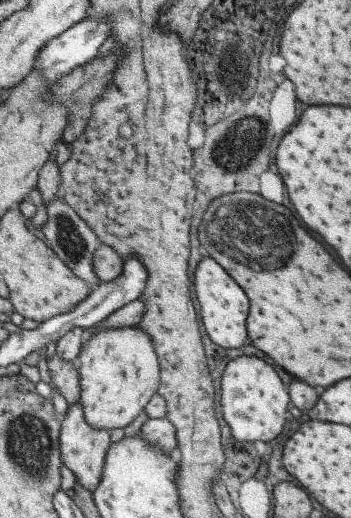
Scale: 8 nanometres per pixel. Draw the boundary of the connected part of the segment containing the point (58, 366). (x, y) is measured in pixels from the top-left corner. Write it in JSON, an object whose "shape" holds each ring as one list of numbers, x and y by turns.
{"shape":[[56,352,48,363,52,387,62,394,70,405,75,405,80,402,82,393,78,365,77,362,62,362,60,358,60,353]]}

